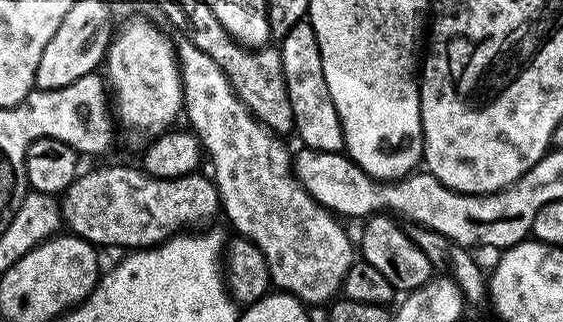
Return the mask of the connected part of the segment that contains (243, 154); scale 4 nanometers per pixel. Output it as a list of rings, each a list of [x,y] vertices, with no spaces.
[[[181,39],[176,42],[177,64],[181,66],[181,86],[183,87],[183,117],[188,128],[201,140],[201,148],[213,160],[211,180],[217,186],[217,196],[223,217],[230,221],[242,238],[249,240],[262,252],[270,269],[270,279],[282,293],[298,297],[310,306],[320,301],[329,303],[341,293],[341,284],[355,260],[355,245],[349,242],[340,220],[324,209],[293,176],[291,149],[284,145],[282,138],[265,125],[261,125],[247,111],[247,107],[235,95],[227,75],[219,71],[219,66],[199,51],[195,43]]]

